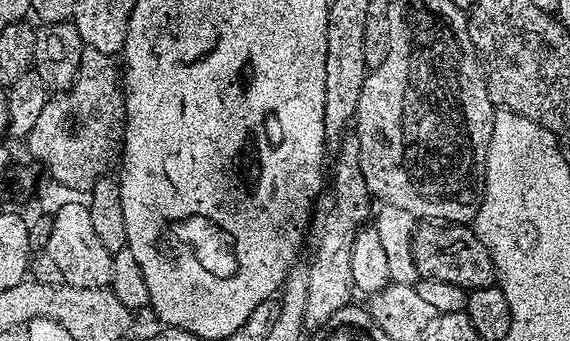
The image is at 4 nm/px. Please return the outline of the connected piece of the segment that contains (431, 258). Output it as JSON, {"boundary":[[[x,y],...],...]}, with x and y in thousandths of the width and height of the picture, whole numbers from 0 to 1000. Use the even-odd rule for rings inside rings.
{"boundary":[[[739,651],[725,686],[725,754],[732,795],[747,821],[791,827],[828,850],[867,830],[868,789],[858,727],[828,666],[809,651]]]}

